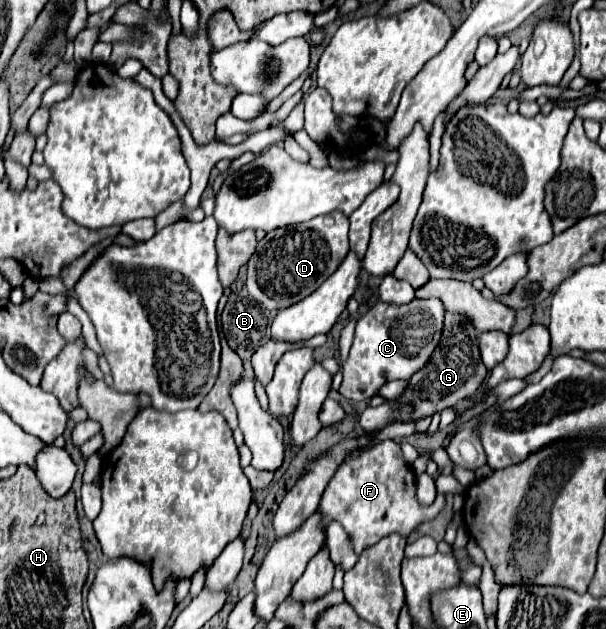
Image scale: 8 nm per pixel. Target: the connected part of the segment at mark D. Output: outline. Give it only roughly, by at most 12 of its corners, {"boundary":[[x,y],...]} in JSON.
{"boundary":[[341,212],[271,230],[247,290],[267,310],[315,292],[349,252]]}

